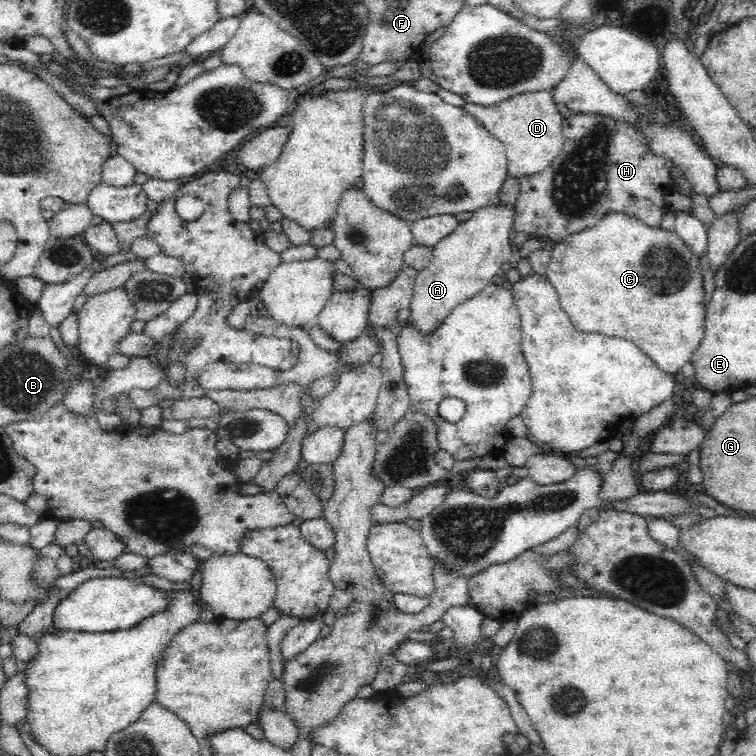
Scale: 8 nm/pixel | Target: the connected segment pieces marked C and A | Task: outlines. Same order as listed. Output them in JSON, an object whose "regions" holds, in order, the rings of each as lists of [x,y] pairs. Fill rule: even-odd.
{"regions":[[[[622,212],[608,213],[603,216],[602,220],[592,228],[585,231],[577,232],[567,236],[564,240],[554,245],[551,251],[549,267],[546,274],[546,280],[554,285],[556,289],[561,309],[568,314],[571,323],[582,332],[600,332],[606,336],[614,338],[624,338],[637,345],[646,356],[658,365],[665,373],[677,373],[681,370],[686,362],[691,362],[693,352],[698,348],[703,336],[705,335],[705,307],[704,285],[702,278],[702,269],[700,268],[699,257],[694,255],[686,247],[686,243],[678,236],[675,230],[667,230],[662,227],[652,228],[641,220],[628,216]]],[[[498,202],[494,206],[478,208],[445,236],[432,250],[430,264],[416,277],[413,288],[410,317],[407,322],[414,324],[420,332],[433,332],[459,304],[482,292],[492,279],[501,274],[502,264],[512,256],[512,226],[515,205]]]]}

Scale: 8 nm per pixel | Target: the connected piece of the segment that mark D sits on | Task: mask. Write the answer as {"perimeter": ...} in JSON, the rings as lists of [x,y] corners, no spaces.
{"perimeter":[[[551,91],[519,93],[490,107],[466,103],[462,108],[482,123],[494,139],[501,141],[506,155],[506,172],[510,178],[520,180],[542,172],[563,148],[561,130],[564,120]]]}

